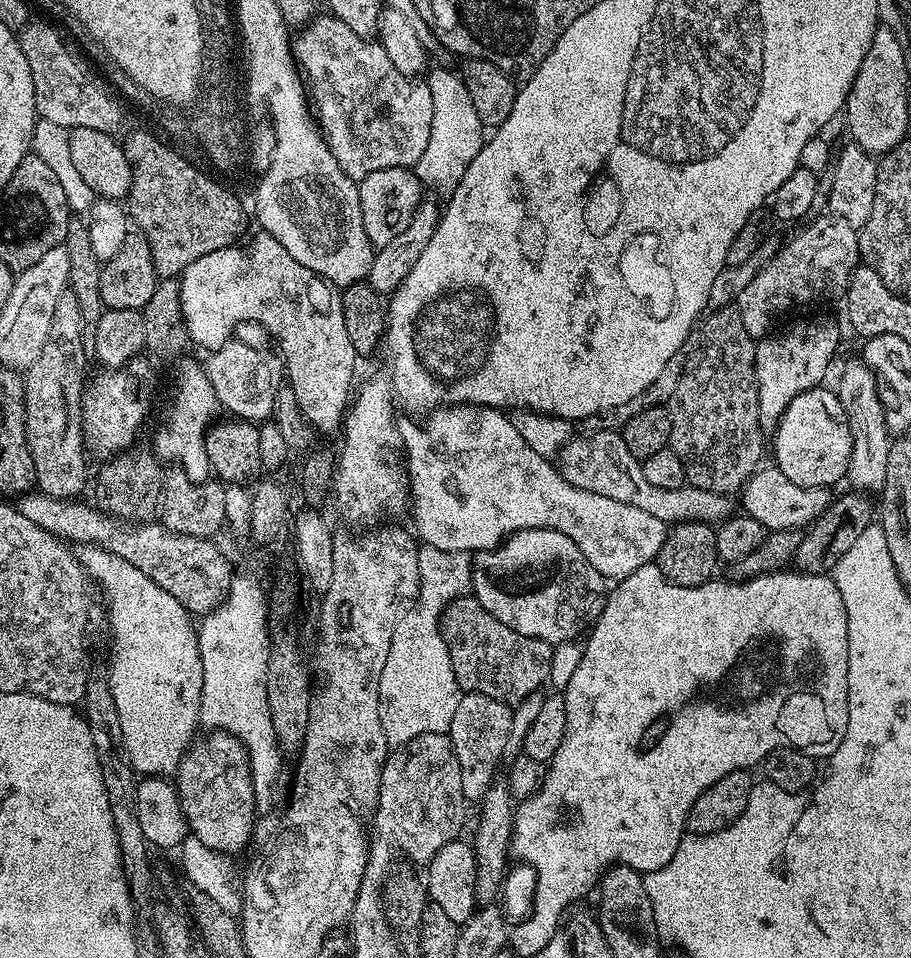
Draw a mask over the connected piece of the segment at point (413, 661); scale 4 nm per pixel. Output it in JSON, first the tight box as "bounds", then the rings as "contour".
{"bounds":[380,546,472,746],"contour":[[[427,546],[420,548],[418,554],[418,574],[420,575],[420,593],[418,598],[398,622],[394,638],[390,642],[390,654],[380,679],[380,717],[382,730],[388,736],[389,745],[403,746],[414,738],[427,732],[447,733],[450,722],[454,722],[454,713],[458,710],[461,698],[458,678],[454,678],[454,666],[450,662],[450,650],[440,632],[440,614],[442,606],[449,600],[461,595],[472,587],[472,556],[466,552],[447,552]]]}

